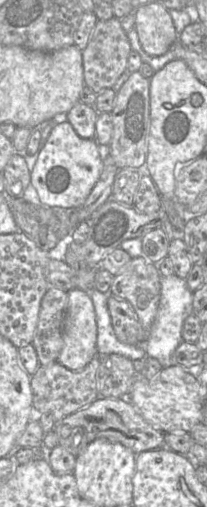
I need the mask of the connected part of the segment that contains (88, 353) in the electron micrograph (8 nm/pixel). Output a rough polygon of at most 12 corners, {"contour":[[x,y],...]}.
{"contour":[[71,289],[58,362],[80,371],[97,353],[92,299]]}

